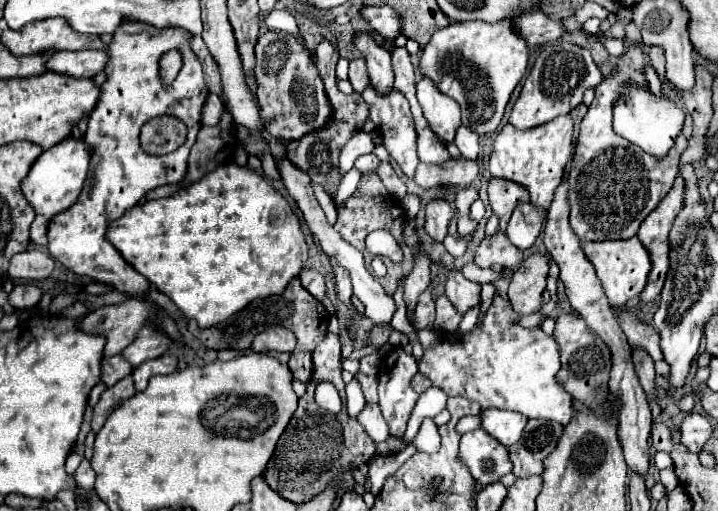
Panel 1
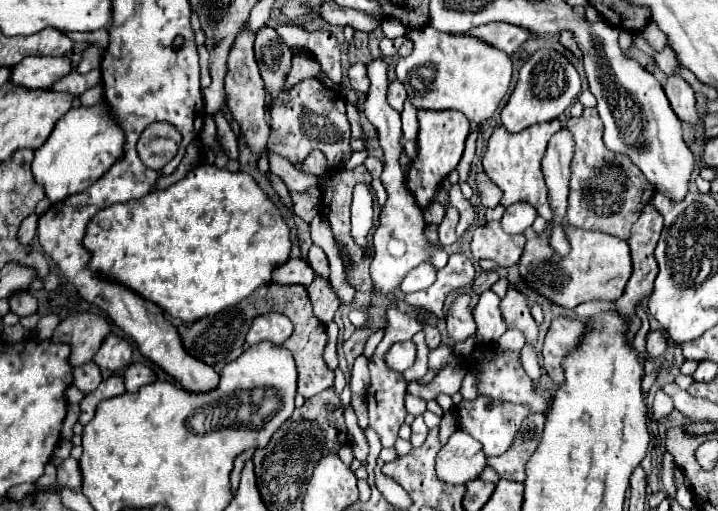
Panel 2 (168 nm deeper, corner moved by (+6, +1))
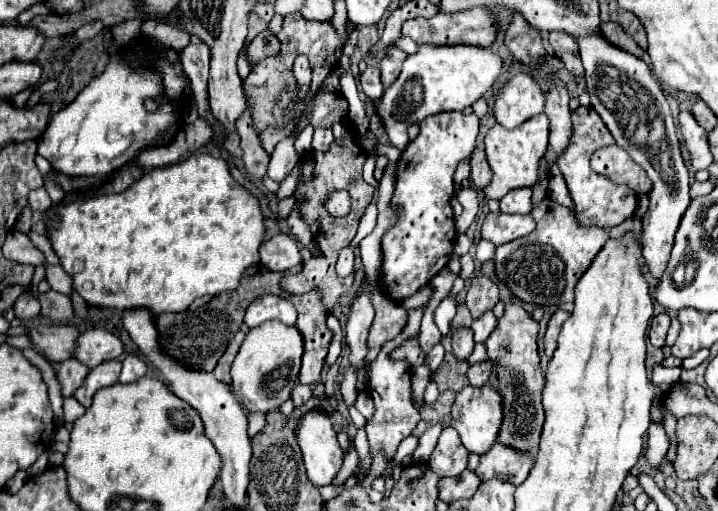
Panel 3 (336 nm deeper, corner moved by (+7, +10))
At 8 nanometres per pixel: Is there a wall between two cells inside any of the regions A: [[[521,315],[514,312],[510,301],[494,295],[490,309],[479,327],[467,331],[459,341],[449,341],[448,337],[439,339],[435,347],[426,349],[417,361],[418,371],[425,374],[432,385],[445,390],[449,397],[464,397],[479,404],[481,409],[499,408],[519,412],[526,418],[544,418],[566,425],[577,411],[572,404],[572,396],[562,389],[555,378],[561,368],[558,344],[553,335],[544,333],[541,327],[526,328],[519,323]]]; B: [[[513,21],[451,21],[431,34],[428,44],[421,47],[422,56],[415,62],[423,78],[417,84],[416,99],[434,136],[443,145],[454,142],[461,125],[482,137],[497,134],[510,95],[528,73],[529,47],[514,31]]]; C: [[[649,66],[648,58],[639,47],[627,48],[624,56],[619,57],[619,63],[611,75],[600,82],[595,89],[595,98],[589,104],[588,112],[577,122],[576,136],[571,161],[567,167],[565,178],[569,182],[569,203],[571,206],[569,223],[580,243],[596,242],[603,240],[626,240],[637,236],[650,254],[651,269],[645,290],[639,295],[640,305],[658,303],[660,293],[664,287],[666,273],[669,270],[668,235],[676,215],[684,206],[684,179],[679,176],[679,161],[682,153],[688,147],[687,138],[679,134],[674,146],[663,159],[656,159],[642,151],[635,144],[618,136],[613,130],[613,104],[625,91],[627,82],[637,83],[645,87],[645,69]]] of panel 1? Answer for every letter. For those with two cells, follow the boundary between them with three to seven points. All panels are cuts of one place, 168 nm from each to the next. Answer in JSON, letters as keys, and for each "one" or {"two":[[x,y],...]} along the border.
{"A":"one","B":{"two":[[423,77],[427,77],[440,91],[451,97],[458,104],[462,124]]},"C":{"two":[[678,174],[664,197],[641,222],[637,229],[637,235]]}}

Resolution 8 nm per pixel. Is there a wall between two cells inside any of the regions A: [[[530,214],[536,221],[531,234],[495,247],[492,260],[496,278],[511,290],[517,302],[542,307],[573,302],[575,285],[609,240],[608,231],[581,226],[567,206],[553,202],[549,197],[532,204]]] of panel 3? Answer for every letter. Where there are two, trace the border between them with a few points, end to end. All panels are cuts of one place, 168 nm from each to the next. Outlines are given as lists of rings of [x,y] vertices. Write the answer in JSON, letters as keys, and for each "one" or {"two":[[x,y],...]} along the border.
{"A":"one"}

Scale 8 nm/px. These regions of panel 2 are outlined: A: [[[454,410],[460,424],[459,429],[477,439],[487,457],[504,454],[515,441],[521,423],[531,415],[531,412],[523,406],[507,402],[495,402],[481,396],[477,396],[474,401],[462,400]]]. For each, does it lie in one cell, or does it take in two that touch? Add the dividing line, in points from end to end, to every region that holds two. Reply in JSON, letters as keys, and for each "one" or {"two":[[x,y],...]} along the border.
{"A":"one"}

